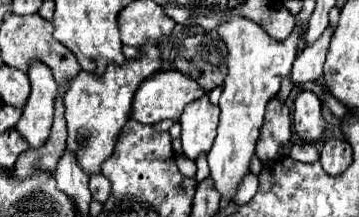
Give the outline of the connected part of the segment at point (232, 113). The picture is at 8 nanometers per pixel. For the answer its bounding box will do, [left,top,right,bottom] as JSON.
[209,16,297,200]

